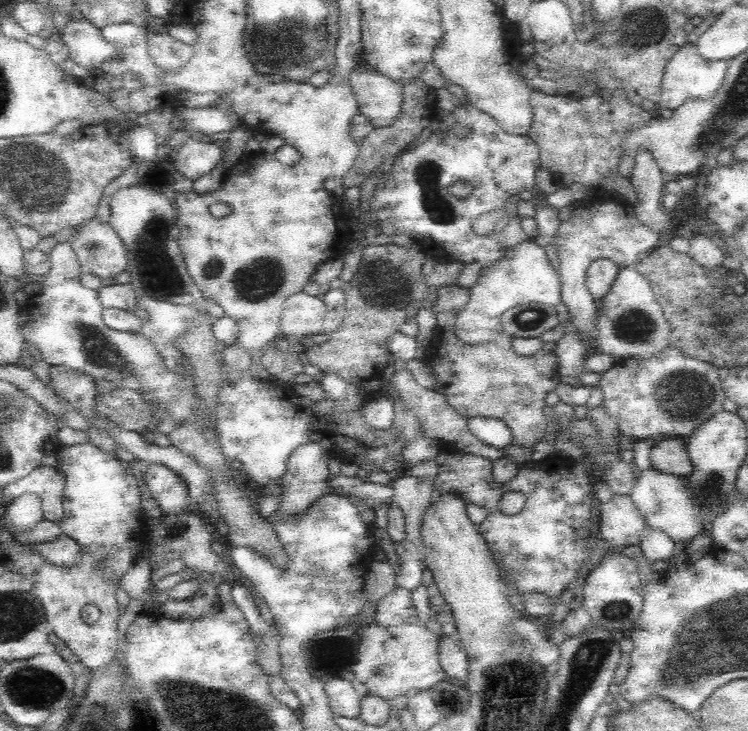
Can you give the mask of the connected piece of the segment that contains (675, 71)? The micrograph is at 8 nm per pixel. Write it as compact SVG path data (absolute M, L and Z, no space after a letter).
M684 44L666 66L666 74L662 80L662 96L660 96L660 102L656 104L658 110L662 108L676 110L688 100L708 100L716 96L716 92L726 80L726 72L728 72L726 60L716 60L716 62L704 60L698 54L698 44Z

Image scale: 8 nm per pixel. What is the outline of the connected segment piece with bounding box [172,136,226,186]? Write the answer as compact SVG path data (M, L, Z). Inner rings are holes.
M192 136L178 148L178 156L172 160L172 166L192 182L200 186L202 176L210 174L216 164L224 164L224 150L220 142L200 142L200 138Z

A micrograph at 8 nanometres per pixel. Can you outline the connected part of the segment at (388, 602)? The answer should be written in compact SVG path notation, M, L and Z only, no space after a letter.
M394 586L380 602L376 610L376 624L382 626L408 626L408 624L420 624L418 610L412 600L412 592L400 586Z

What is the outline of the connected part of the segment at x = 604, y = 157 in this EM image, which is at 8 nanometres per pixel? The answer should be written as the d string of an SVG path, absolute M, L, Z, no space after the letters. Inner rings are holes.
M600 86L600 96L596 100L580 98L580 94L566 96L550 96L540 90L532 90L532 126L528 136L540 146L540 166L546 168L554 176L554 184L570 186L578 184L588 190L586 202L592 196L602 196L608 192L616 194L616 202L612 198L606 204L588 204L590 210L578 212L574 218L560 224L558 234L554 238L554 248L560 256L560 282L562 282L562 302L568 308L570 320L574 328L582 334L588 344L594 344L598 332L598 300L586 288L586 272L588 266L596 260L612 260L620 268L638 264L638 258L652 252L654 246L660 244L660 232L642 224L634 212L634 206L626 202L622 194L612 190L614 174L618 172L618 162L624 156L624 136L636 124L648 124L656 118L654 110L644 110L642 104L634 106L628 102L626 92L620 96L608 92Z

